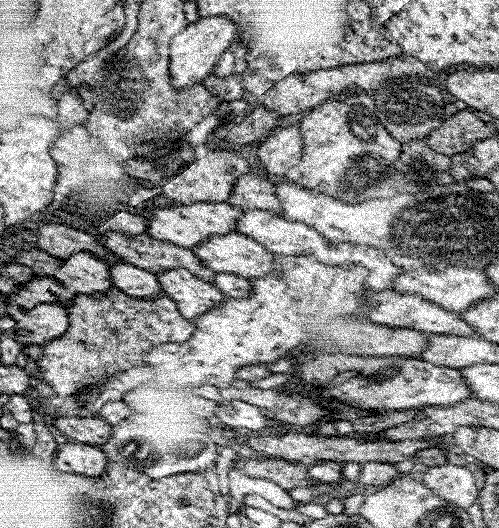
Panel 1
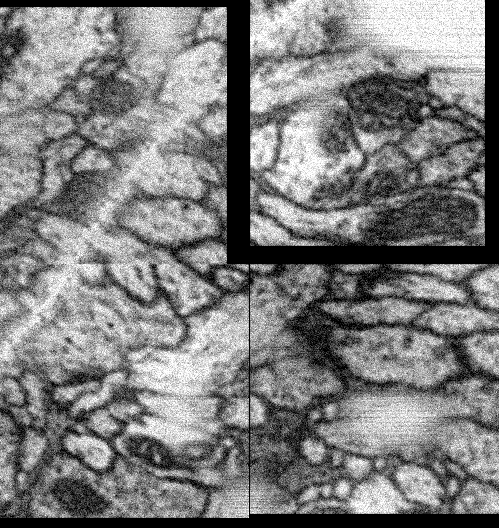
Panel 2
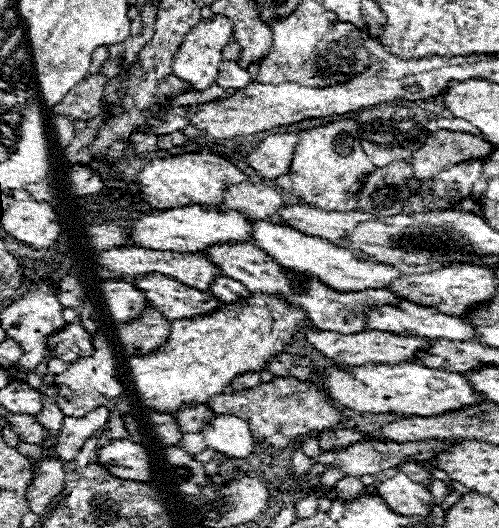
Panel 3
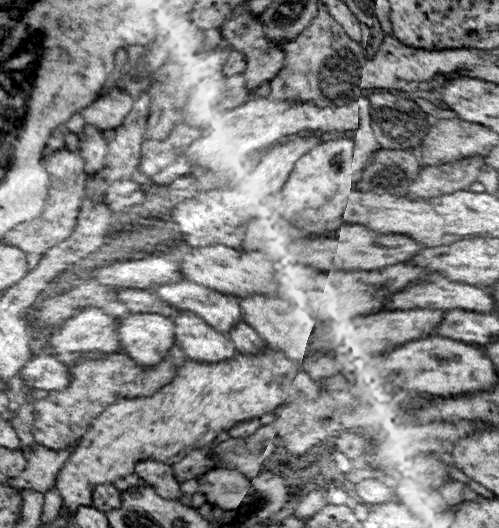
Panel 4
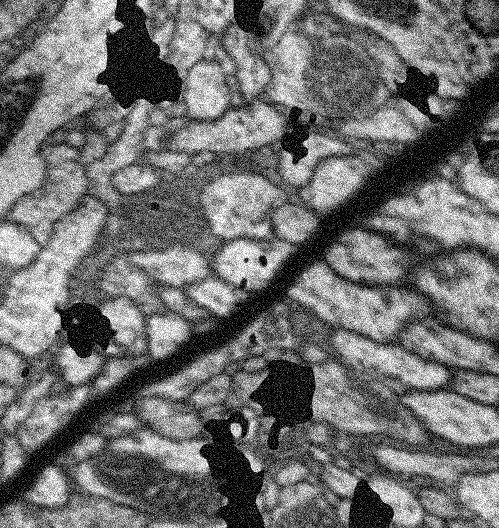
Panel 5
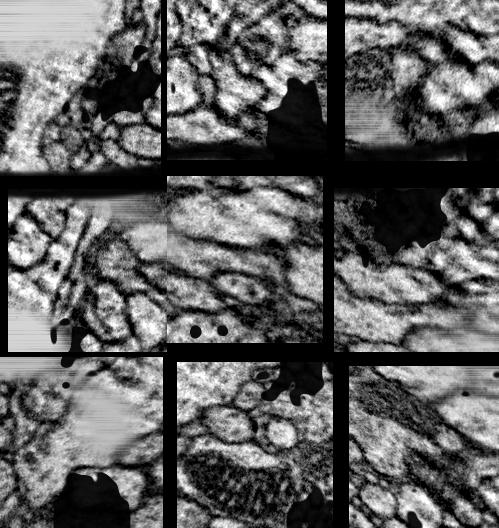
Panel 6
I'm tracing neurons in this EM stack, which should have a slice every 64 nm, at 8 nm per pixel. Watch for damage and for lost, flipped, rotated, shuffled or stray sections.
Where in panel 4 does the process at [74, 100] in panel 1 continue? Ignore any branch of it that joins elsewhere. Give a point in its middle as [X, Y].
[94, 148]

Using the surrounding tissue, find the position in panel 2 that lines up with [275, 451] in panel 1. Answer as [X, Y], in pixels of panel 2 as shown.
[269, 438]

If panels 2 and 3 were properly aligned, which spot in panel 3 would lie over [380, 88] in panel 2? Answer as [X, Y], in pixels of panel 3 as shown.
[388, 103]

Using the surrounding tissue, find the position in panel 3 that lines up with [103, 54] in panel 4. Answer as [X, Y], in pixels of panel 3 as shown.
[81, 54]

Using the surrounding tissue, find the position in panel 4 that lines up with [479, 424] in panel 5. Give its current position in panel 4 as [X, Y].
[476, 375]

